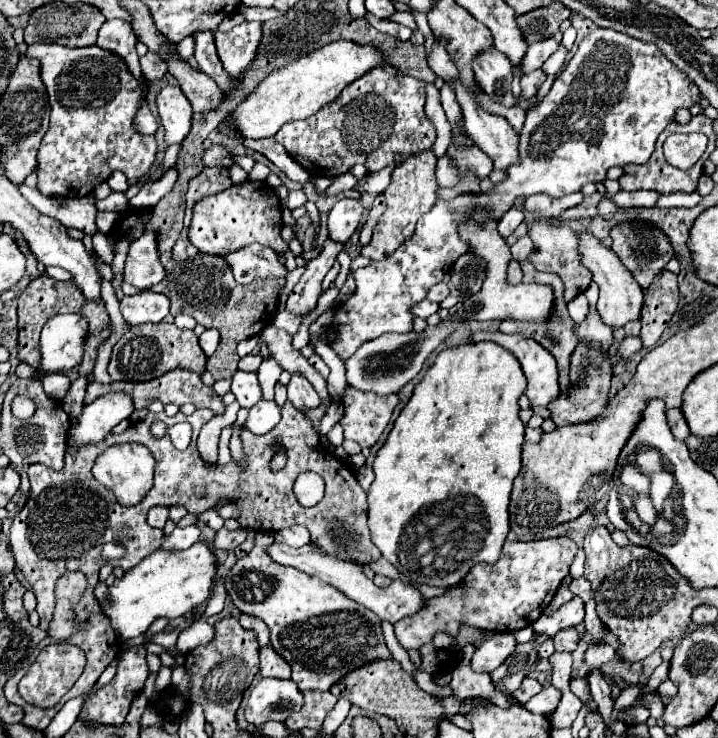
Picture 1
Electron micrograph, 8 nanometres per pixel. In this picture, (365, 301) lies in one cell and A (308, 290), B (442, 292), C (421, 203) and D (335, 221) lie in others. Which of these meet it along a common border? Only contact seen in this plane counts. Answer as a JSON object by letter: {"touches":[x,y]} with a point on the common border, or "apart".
{"A":"apart","B":{"touches":[431,287]},"C":{"touches":[409,235]},"D":"apart"}

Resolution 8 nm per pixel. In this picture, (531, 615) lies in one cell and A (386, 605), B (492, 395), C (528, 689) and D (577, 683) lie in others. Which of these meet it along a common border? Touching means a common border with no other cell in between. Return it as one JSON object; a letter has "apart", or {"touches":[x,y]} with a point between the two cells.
{"A":{"touches":[413,614]},"B":{"touches":[481,563]},"C":"apart","D":"apart"}

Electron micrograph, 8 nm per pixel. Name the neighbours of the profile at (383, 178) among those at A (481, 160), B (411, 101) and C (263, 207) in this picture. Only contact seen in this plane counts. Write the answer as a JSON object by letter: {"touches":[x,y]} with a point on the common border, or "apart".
{"A":"apart","B":{"touches":[382,168]},"C":"apart"}

